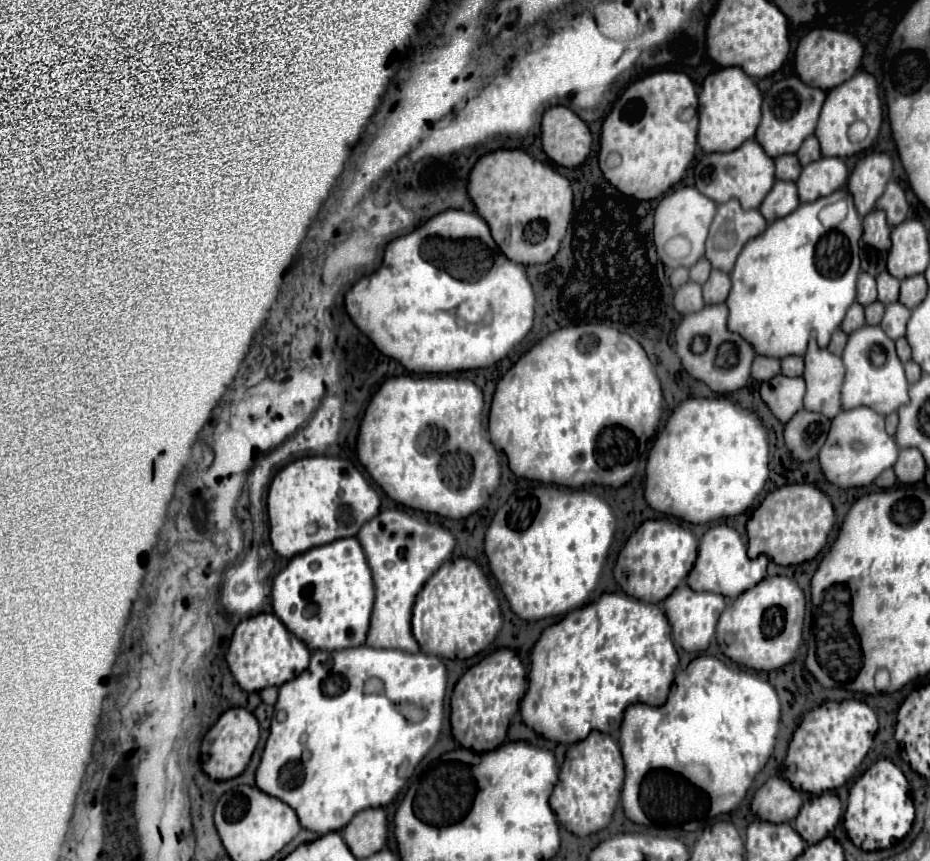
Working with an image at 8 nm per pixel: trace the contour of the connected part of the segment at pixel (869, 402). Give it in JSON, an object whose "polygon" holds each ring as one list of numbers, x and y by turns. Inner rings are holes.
{"polygon":[[865,325,859,331,853,331,843,351,843,365,847,371,841,389,843,409,855,409,865,405,879,415,889,415,895,413,901,405,909,403,909,385,903,373,903,363,895,353,895,343,883,333,881,327]]}

